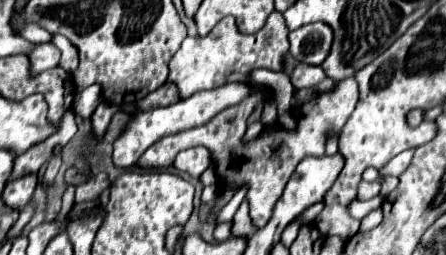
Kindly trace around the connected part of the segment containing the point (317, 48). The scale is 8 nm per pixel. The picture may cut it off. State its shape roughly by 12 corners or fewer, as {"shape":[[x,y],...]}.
{"shape":[[310,23],[290,33],[290,55],[322,65],[332,31]]}

